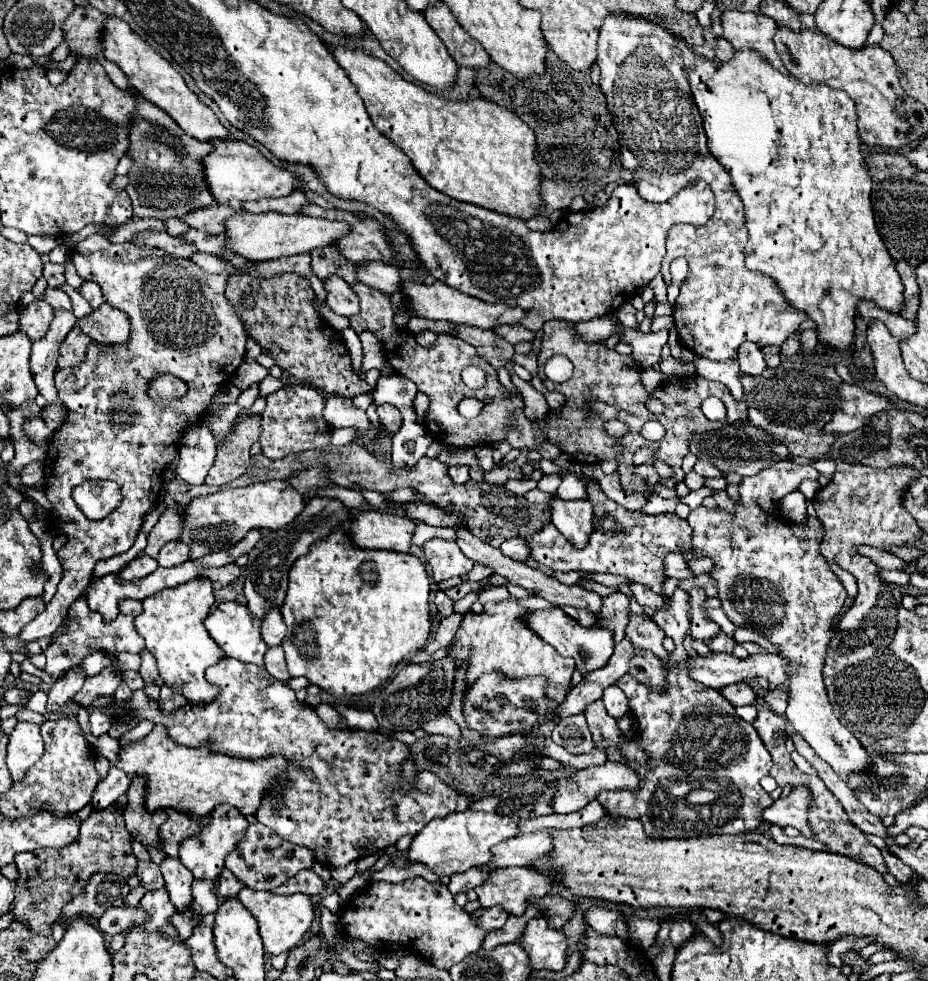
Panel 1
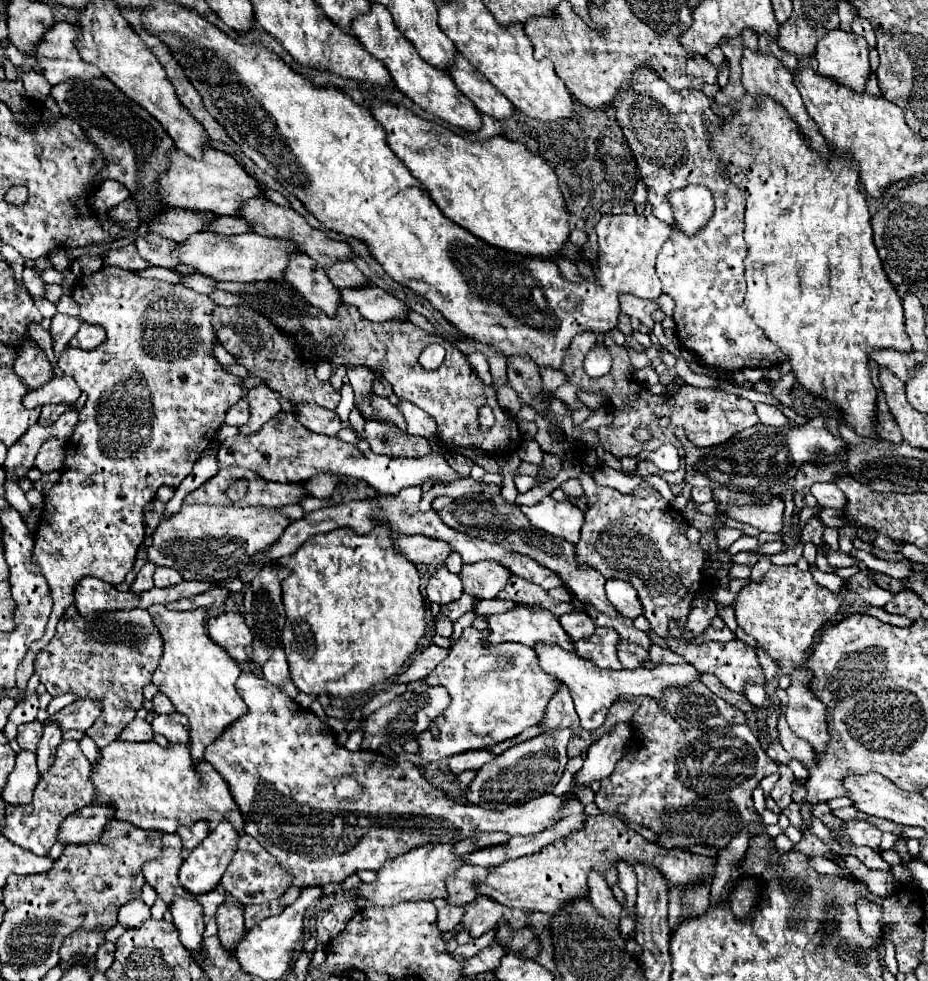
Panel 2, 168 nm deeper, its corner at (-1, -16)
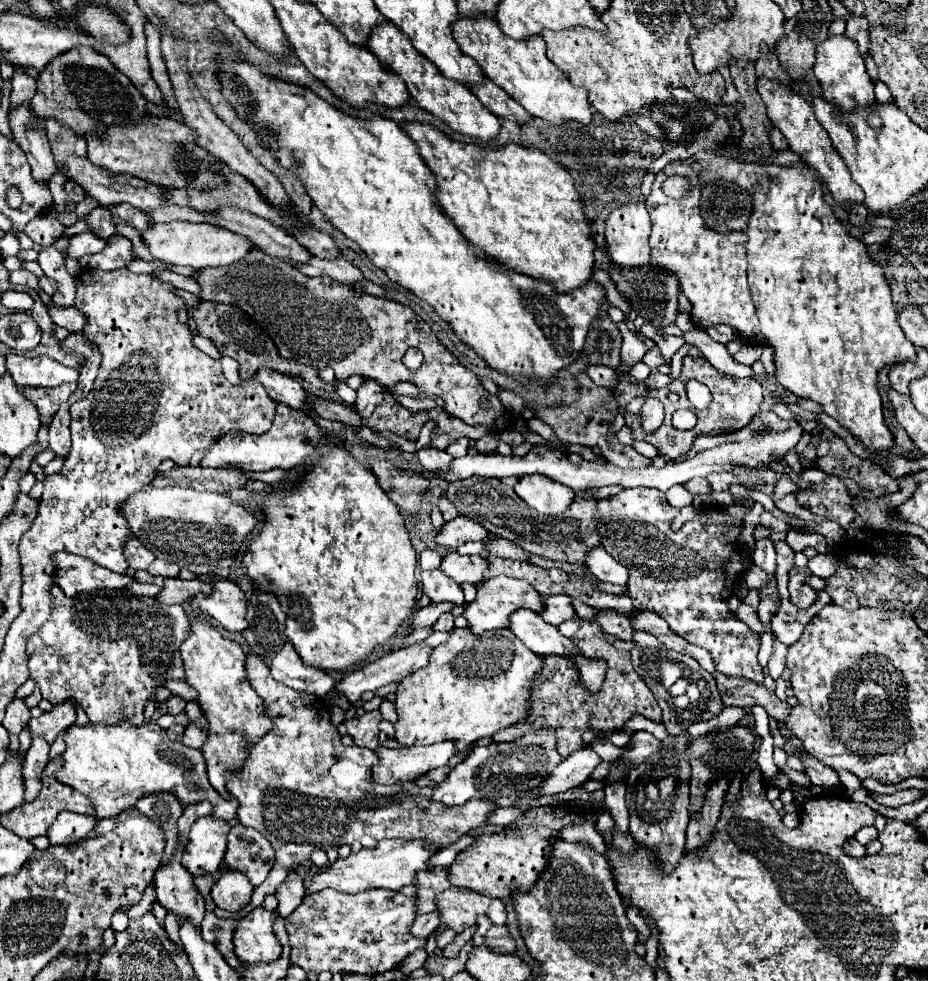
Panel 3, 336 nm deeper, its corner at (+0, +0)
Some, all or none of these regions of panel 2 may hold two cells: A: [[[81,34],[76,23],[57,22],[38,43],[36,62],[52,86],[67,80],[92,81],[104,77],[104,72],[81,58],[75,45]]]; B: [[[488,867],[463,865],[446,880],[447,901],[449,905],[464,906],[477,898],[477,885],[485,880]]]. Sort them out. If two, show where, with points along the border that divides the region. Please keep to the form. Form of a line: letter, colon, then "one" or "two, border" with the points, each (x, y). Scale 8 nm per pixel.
A: one
B: one

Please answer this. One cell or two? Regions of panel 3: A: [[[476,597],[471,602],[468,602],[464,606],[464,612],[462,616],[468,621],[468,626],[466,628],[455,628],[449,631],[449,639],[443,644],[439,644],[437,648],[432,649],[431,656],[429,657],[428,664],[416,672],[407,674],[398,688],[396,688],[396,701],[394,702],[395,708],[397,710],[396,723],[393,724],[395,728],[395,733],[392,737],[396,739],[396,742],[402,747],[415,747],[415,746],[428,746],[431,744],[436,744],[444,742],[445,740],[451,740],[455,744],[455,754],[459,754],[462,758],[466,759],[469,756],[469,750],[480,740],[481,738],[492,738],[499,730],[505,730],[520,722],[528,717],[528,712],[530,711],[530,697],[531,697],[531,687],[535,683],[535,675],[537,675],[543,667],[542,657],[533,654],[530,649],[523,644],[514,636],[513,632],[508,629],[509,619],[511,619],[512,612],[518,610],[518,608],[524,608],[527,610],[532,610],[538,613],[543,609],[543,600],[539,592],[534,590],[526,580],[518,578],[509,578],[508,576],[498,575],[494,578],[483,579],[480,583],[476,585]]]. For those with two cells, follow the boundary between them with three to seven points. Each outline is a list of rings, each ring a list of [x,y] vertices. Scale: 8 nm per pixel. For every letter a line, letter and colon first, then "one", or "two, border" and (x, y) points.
A: two, border (466, 627), (476, 635), (499, 628), (507, 629)

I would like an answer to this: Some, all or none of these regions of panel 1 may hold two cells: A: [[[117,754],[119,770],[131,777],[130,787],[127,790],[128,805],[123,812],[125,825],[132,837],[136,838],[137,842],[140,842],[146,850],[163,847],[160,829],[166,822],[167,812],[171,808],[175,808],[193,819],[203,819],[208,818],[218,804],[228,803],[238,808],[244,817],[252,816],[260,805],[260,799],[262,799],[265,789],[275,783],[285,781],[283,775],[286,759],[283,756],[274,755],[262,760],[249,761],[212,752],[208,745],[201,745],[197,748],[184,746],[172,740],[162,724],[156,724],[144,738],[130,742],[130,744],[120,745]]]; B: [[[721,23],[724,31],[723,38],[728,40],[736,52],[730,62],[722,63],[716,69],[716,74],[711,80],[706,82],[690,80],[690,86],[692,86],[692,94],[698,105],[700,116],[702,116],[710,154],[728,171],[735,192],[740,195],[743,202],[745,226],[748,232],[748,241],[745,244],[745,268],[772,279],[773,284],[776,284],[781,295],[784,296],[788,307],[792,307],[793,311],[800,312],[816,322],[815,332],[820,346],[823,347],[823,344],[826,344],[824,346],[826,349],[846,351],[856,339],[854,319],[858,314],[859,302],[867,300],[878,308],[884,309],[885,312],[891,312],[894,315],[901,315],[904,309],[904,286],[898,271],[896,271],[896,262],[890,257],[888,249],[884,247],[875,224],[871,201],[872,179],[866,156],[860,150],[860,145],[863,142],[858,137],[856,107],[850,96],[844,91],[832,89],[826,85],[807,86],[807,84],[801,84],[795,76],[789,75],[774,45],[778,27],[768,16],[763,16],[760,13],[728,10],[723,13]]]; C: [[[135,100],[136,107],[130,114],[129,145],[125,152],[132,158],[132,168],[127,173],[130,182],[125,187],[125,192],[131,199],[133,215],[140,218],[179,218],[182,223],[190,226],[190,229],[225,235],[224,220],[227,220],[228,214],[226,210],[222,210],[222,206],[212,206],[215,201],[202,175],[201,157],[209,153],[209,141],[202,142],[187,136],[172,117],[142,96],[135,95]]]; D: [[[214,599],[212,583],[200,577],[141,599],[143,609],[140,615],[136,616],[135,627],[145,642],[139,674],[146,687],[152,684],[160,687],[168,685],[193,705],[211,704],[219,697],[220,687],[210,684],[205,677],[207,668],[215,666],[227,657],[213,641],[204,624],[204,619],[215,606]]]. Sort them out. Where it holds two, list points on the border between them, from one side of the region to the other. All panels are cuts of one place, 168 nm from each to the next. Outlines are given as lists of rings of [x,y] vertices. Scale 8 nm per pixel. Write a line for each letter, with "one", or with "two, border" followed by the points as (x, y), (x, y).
A: two, border (131, 777), (138, 775), (144, 779), (145, 809), (151, 812), (166, 812)
B: two, border (736, 51), (745, 49), (755, 51), (778, 71), (788, 75)
C: two, border (212, 204), (209, 203), (203, 207), (194, 208), (179, 218)
D: two, border (145, 650), (155, 661), (159, 675), (165, 684)

